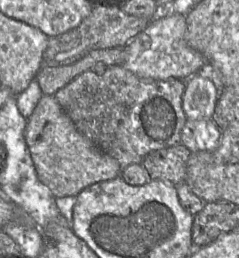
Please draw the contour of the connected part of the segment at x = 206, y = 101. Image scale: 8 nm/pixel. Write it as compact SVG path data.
M196 73L185 82L182 107L187 119L212 118L220 94L217 84L204 73Z

